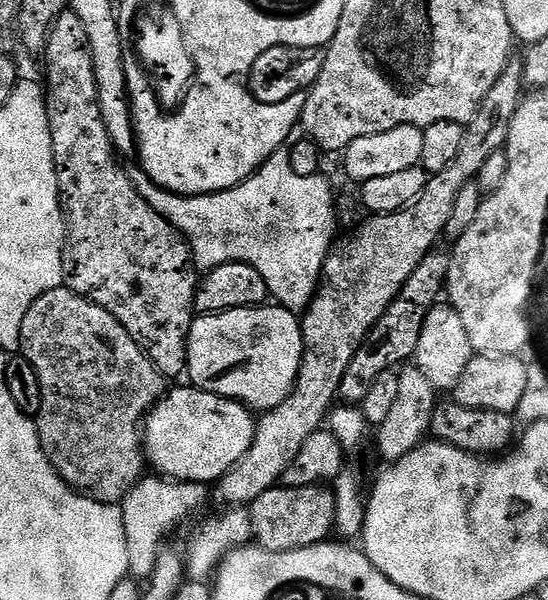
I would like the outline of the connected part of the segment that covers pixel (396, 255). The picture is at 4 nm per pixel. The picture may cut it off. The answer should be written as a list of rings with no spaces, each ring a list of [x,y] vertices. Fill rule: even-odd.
[[[514,57],[500,73],[496,85],[484,93],[476,117],[465,123],[464,141],[460,141],[460,153],[456,153],[452,165],[430,175],[424,193],[420,193],[414,203],[409,203],[405,211],[366,217],[354,235],[343,241],[342,251],[334,249],[330,252],[320,286],[300,319],[302,364],[294,388],[283,403],[257,420],[248,453],[244,453],[238,464],[218,480],[216,490],[224,502],[230,503],[226,505],[252,504],[260,493],[279,486],[284,469],[292,465],[304,441],[308,441],[312,433],[323,430],[338,399],[344,369],[352,365],[352,357],[356,357],[376,321],[380,321],[388,305],[392,305],[404,287],[404,281],[408,281],[420,261],[439,246],[438,238],[443,238],[452,209],[456,207],[456,197],[460,197],[460,189],[477,180],[480,168],[492,153],[505,148],[512,117],[523,98],[522,59]]]

